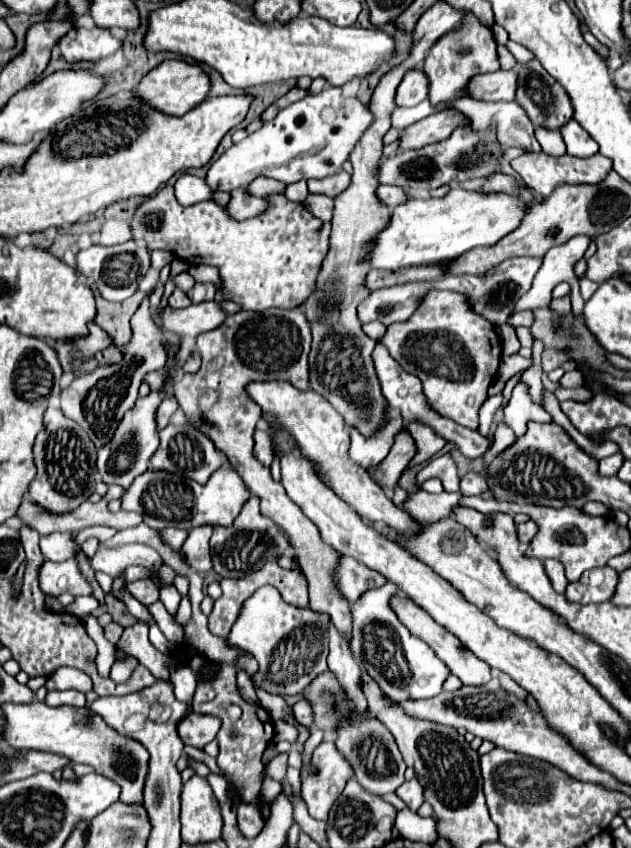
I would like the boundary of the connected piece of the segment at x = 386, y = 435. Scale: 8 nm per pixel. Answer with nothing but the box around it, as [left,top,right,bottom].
[348,412,406,468]

